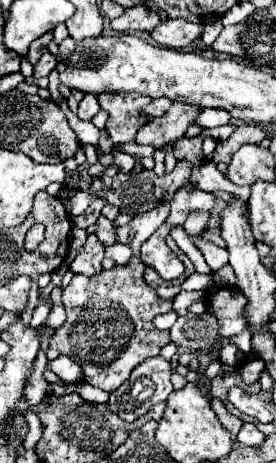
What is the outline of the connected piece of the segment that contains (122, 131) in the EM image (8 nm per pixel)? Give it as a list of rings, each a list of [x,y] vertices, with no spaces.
[[[102,93],[98,97],[100,107],[108,113],[106,131],[114,143],[130,143],[134,141],[138,129],[148,121],[144,115],[140,115],[138,109],[134,109],[134,103],[128,99],[122,99],[128,95],[120,93]]]

